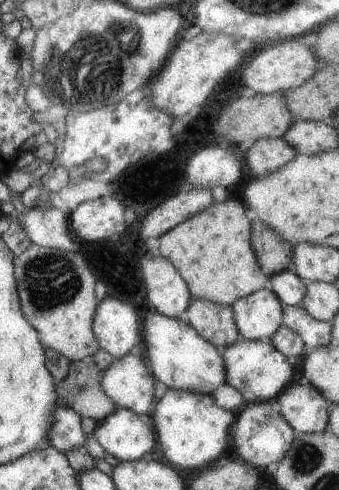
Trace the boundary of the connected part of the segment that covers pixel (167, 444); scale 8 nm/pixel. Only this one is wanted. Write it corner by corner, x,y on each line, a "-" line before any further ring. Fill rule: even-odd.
167,388
151,416
162,458
184,472
200,472
224,456
230,444
229,429
235,418
234,414
230,414
230,410
218,406
212,395
196,394
176,388

